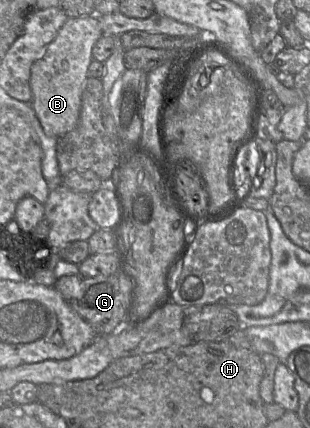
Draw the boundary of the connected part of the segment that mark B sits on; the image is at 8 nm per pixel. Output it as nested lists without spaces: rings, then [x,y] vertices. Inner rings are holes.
[[[80,16],[67,19],[56,38],[48,45],[45,54],[31,66],[31,105],[46,135],[59,138],[78,124],[84,82],[93,60],[92,49],[103,35],[98,16]]]

